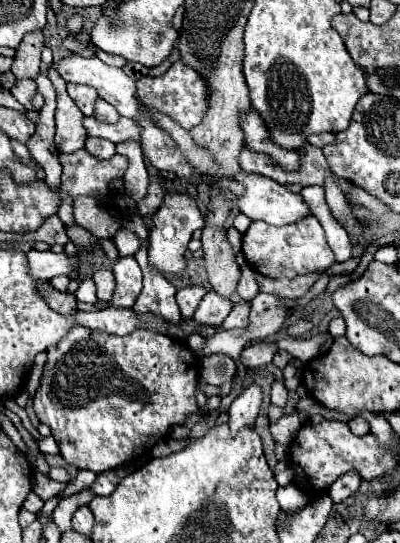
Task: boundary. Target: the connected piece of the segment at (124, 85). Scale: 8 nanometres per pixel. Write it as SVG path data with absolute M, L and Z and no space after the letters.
M68 55L52 67L68 83L84 83L98 91L98 95L114 105L122 117L138 117L136 85L122 69L102 63L98 57L86 59L80 55Z

